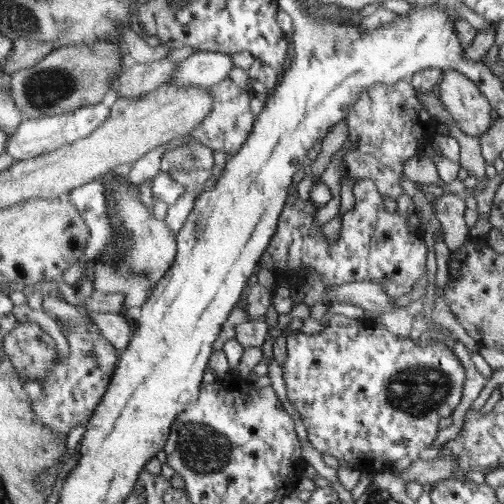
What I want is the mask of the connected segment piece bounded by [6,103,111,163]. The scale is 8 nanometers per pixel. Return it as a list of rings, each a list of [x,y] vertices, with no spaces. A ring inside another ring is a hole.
[[[99,103],[46,118],[24,119],[18,131],[7,138],[6,152],[14,158],[15,163],[21,160],[35,159],[41,154],[48,154],[48,152],[58,147],[86,139],[92,132],[97,131],[110,115],[111,110]]]

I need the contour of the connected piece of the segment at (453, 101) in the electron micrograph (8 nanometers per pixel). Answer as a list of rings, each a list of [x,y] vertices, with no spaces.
[[[454,69],[442,70],[436,95],[464,134],[480,139],[487,133],[493,108],[466,74]]]

